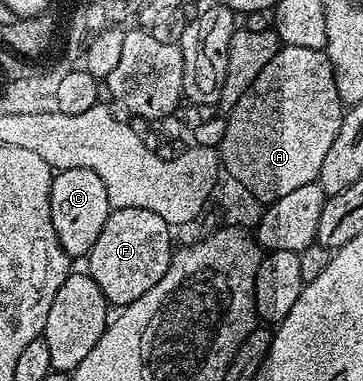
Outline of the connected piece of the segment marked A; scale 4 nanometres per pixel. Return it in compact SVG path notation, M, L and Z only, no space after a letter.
M281 46L227 114L226 133L218 148L221 166L261 202L276 202L319 178L327 150L341 127L343 112L344 104L337 91L327 52L322 49Z

